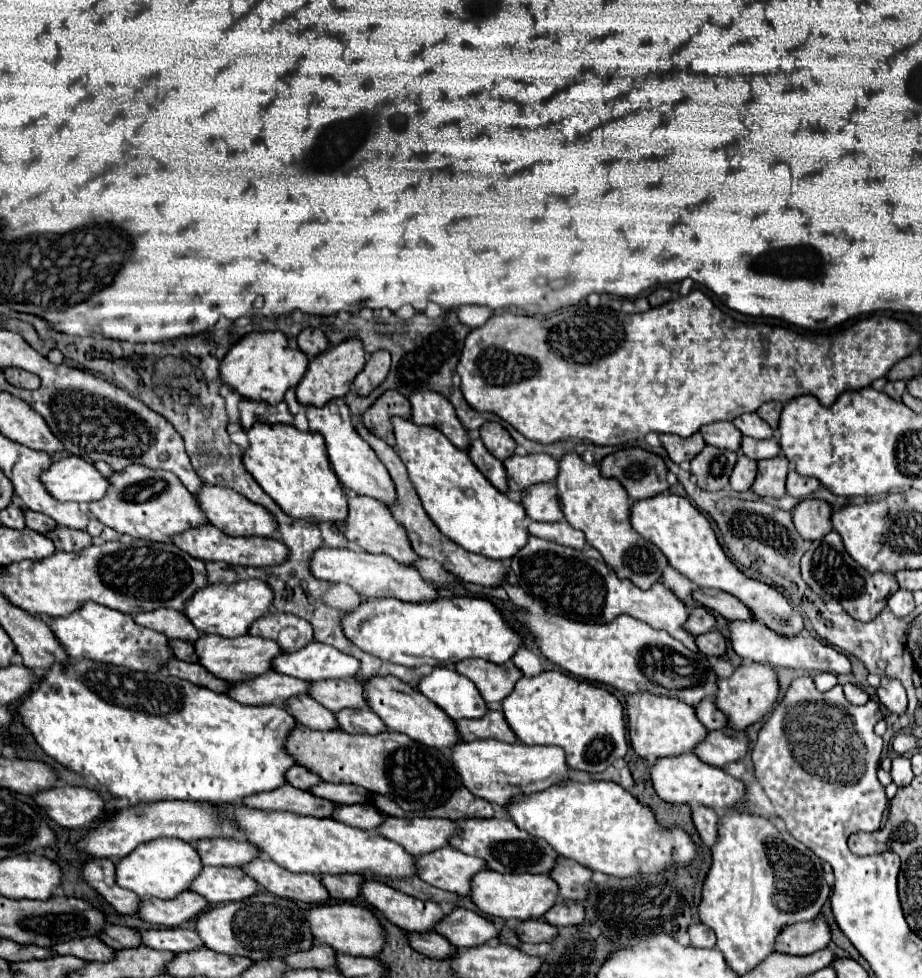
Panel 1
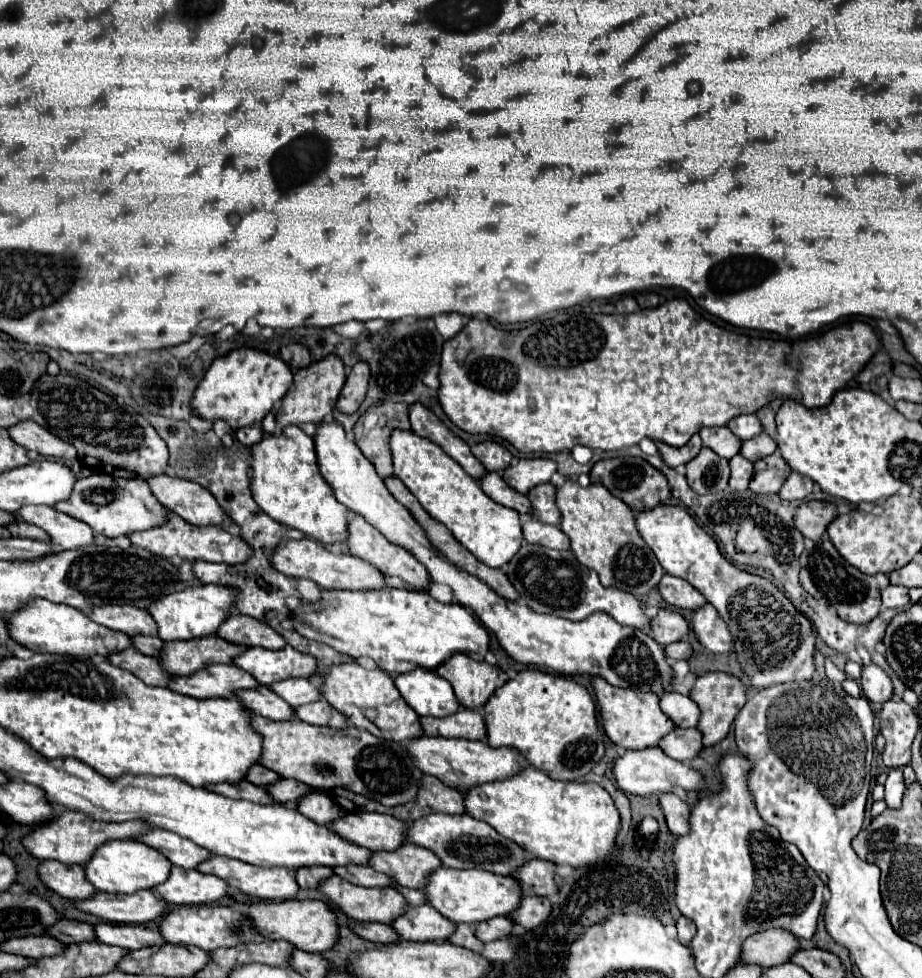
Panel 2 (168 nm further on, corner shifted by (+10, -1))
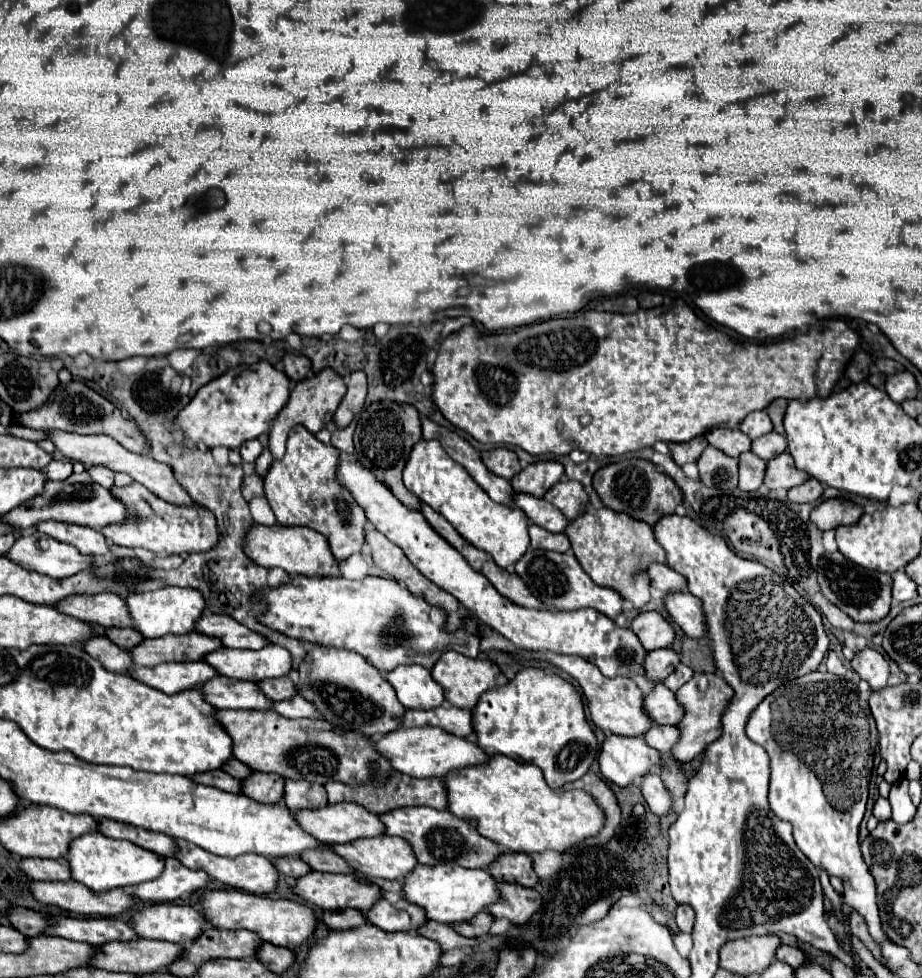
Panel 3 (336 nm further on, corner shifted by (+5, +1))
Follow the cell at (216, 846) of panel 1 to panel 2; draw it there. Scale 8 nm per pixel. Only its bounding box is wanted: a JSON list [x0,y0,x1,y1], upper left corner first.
[134,829,210,869]

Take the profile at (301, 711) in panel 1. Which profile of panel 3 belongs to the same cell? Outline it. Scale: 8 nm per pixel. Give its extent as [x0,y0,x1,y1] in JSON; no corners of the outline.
[201,677,273,709]

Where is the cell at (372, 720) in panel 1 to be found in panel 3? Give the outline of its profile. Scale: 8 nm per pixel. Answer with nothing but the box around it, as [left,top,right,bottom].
[273,697,317,717]

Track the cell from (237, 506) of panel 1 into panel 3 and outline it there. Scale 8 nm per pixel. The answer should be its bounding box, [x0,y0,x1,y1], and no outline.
[45,431,201,507]

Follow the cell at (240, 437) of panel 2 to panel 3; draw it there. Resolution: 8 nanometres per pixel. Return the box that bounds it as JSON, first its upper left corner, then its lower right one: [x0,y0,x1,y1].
[239,439,263,463]

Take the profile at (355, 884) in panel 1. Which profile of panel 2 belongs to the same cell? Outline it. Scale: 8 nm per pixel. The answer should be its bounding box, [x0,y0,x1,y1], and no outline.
[296,867,332,889]

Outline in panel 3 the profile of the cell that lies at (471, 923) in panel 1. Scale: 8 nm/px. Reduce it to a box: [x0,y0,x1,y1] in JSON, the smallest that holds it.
[365,899,429,933]

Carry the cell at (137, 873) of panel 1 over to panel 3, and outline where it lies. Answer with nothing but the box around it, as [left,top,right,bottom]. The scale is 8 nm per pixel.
[67,833,165,893]

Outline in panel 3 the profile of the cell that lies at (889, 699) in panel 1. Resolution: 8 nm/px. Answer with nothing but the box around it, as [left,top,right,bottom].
[851,649,889,691]

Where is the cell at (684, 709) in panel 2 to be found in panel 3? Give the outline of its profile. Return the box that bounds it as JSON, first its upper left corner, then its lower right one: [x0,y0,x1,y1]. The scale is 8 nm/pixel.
[645,685,683,725]

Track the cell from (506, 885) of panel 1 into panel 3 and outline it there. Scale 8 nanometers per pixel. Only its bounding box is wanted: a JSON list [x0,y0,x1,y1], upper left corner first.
[403,865,501,925]

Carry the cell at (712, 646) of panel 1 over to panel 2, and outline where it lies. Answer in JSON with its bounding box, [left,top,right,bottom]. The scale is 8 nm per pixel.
[664,641,692,659]

